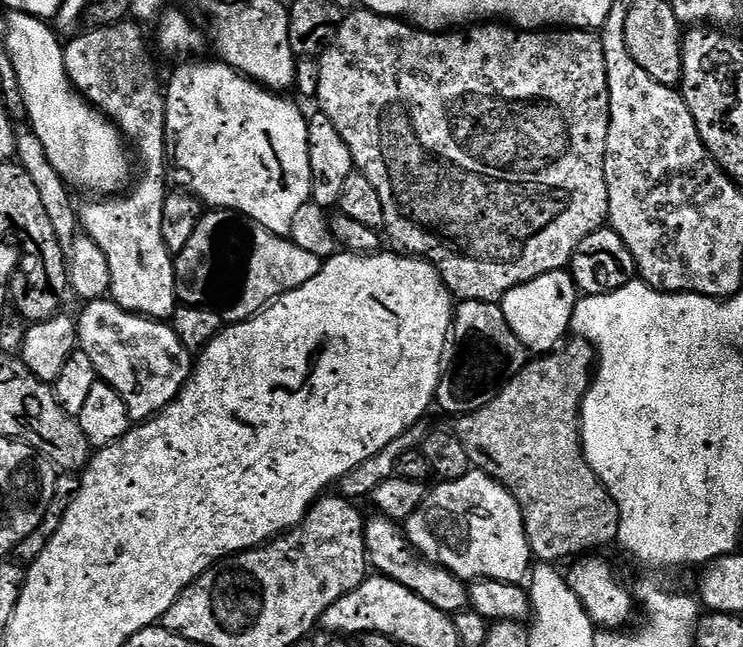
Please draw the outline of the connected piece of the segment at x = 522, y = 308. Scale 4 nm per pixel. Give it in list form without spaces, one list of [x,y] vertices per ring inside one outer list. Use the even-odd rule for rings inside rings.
[[[561,270],[547,272],[530,282],[520,284],[505,294],[499,305],[506,314],[506,322],[510,322],[510,330],[518,334],[529,353],[547,354],[561,343],[559,340],[564,335],[569,335],[577,299],[578,289],[572,280],[571,271]]]

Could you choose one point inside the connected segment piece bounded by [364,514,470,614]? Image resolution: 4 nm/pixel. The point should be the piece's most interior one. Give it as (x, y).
(389, 553)

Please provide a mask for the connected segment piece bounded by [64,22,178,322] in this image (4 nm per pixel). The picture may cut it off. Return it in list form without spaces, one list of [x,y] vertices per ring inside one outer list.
[[[136,22],[111,24],[105,28],[81,31],[81,36],[76,36],[64,44],[64,65],[70,82],[93,108],[99,108],[120,129],[125,141],[130,142],[134,149],[139,167],[141,164],[145,168],[140,181],[138,176],[126,194],[117,194],[111,198],[96,198],[91,201],[93,204],[81,203],[78,208],[78,224],[83,235],[98,242],[102,254],[106,254],[106,262],[110,262],[111,300],[127,312],[168,322],[178,307],[174,253],[166,250],[166,242],[162,242],[162,202],[166,195],[164,160],[166,164],[170,156],[170,137],[166,130],[162,80],[156,77],[156,68],[152,65],[148,44],[140,31],[142,31],[141,25]]]

